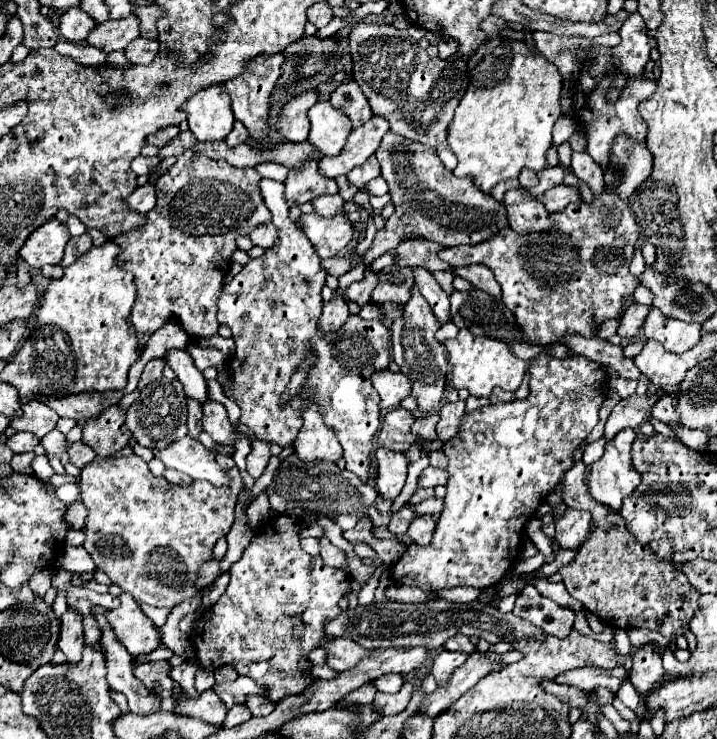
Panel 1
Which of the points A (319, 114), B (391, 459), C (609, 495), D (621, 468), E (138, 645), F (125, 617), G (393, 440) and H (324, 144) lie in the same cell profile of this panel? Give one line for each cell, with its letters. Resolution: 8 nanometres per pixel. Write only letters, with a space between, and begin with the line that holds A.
A H
B
C D
E F
G

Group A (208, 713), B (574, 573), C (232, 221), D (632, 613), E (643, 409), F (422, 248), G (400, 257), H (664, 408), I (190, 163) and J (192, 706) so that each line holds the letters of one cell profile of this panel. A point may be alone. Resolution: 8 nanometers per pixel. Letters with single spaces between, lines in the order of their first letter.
A J
B D
C I
E
F G
H

